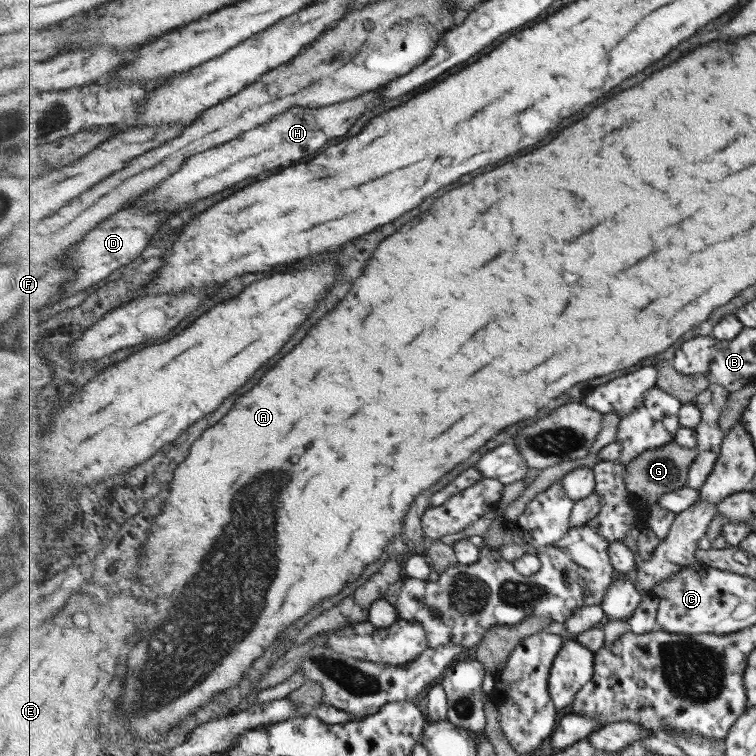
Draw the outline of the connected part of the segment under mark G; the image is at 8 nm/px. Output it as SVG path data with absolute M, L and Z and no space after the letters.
M677 442L667 443L655 449L647 449L634 462L626 466L625 478L628 480L629 492L641 499L646 506L657 504L661 495L685 487L685 483L688 483L691 465L697 455L696 450L685 449Z

